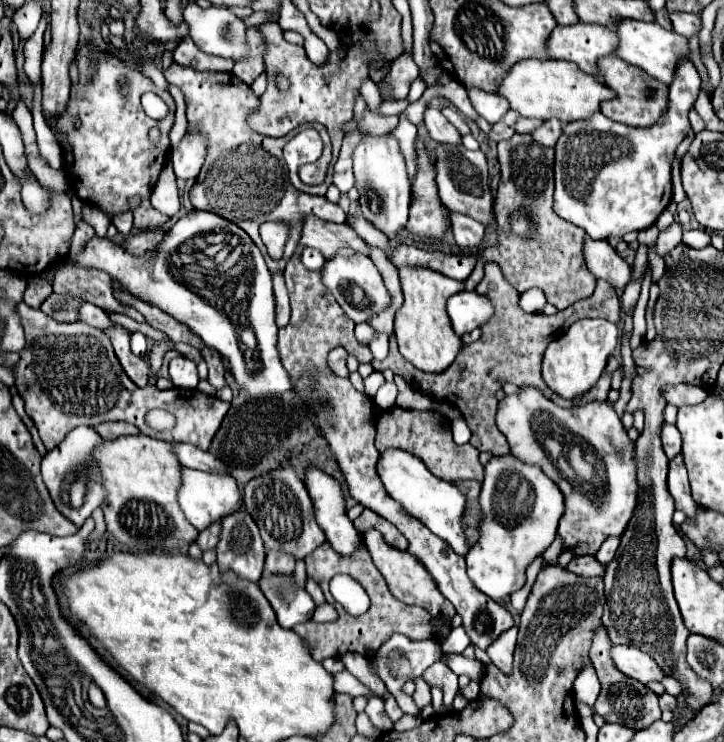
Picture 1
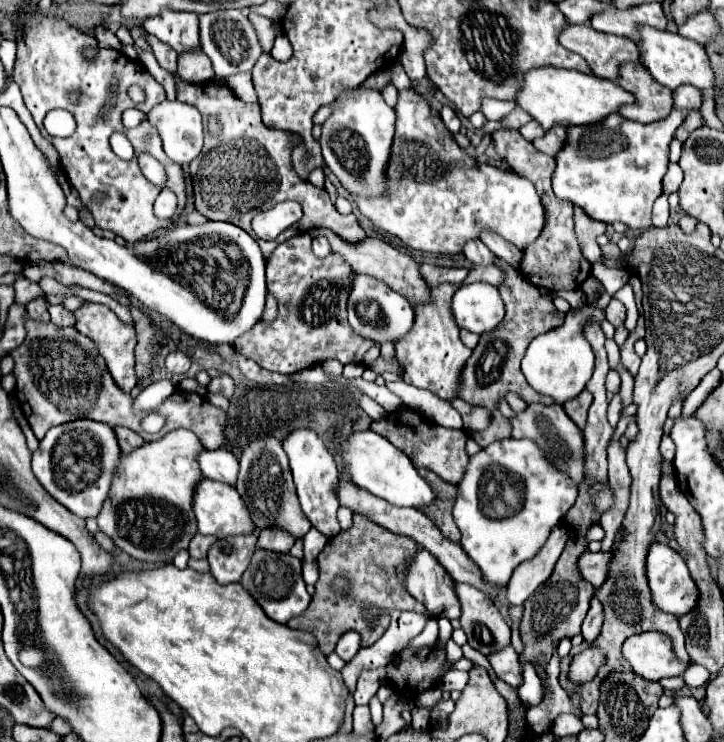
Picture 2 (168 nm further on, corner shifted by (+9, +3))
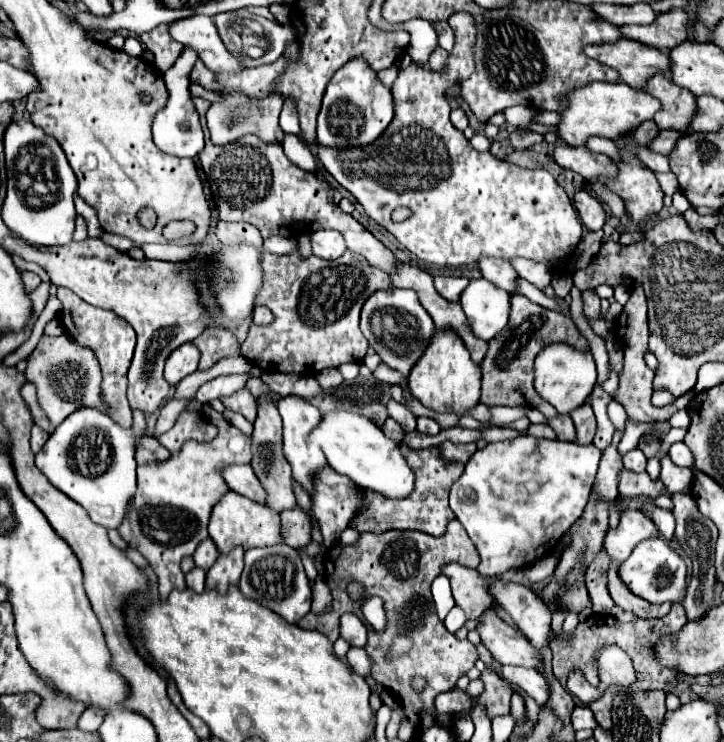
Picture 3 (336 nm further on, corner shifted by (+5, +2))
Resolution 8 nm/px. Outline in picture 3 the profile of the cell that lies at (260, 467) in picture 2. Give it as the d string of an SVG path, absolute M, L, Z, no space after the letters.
M262 401L258 405L258 417L254 421L254 433L252 433L250 465L266 491L266 507L274 509L276 513L296 507L296 497L294 497L294 487L292 487L292 469L282 453L282 419L272 401Z

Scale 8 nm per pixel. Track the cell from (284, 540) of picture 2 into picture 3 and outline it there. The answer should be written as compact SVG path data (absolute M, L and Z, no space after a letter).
M300 507L280 513L280 519L282 519L280 533L282 533L282 539L286 545L300 549L310 543L310 519Z

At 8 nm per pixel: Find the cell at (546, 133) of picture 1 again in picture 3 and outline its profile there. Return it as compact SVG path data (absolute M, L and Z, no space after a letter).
M558 143L554 147L552 157L560 167L570 169L570 171L582 175L584 179L592 179L592 177L600 177L600 175L604 175L604 177L616 175L616 165L612 163L612 159L606 155L600 155L600 153L592 153L586 145L570 147L570 145Z

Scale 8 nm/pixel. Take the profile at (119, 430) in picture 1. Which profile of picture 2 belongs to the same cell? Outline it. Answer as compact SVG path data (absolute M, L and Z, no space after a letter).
M114 428L114 430L116 430L118 442L120 442L120 448L124 454L128 454L128 452L132 452L132 448L138 448L140 444L144 444L144 440L134 430L128 430L128 428Z

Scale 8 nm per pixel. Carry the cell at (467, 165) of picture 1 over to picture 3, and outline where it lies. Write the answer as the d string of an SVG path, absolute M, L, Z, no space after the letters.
M514 257L514 259L510 259L510 263L522 279L530 281L538 289L544 289L552 279L550 267L544 265L544 263L536 263L536 261L530 261L530 259L524 259L524 257Z

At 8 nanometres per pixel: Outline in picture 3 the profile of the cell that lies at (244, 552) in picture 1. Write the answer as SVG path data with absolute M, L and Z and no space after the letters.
M234 547L230 553L220 555L218 561L208 569L206 587L226 593L228 585L234 585L240 581L242 569L244 569L244 549Z

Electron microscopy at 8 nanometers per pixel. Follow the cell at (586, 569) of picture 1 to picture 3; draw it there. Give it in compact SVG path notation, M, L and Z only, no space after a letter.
M610 563L610 569L608 569L608 591L618 607L622 607L624 611L632 611L638 617L664 617L670 611L670 603L654 605L634 593L630 593L618 575L616 563Z

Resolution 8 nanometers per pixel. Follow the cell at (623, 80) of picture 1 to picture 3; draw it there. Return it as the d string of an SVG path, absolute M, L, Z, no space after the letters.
M656 73L648 79L644 91L662 103L662 109L654 115L654 123L660 129L688 129L692 109L696 109L696 97L688 89L672 85L666 75Z

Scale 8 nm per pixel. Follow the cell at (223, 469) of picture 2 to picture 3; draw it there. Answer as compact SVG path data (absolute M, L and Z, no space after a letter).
M228 465L222 475L230 491L236 491L256 503L264 503L264 489L260 489L260 481L256 481L250 465Z

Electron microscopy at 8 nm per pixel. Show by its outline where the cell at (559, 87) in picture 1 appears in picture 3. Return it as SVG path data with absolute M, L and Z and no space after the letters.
M594 81L584 87L576 87L568 91L566 95L566 107L560 113L560 123L556 125L558 137L568 145L584 145L588 137L606 137L606 139L618 139L620 135L626 135L642 121L648 121L654 117L654 113L660 109L660 101L652 95L634 89L624 83L604 83Z

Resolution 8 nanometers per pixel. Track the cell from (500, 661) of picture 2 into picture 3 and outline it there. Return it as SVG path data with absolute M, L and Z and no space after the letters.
M502 665L500 675L502 675L504 681L522 687L540 707L548 699L546 681L544 681L544 677L540 677L540 673L536 673L536 669L518 667L518 665Z

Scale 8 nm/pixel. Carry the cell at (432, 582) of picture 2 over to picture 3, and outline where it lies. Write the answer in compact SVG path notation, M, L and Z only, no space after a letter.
M446 563L442 567L442 575L450 579L454 601L466 613L466 619L478 619L480 613L492 605L492 597L488 597L488 589L484 589L484 575L476 569Z

